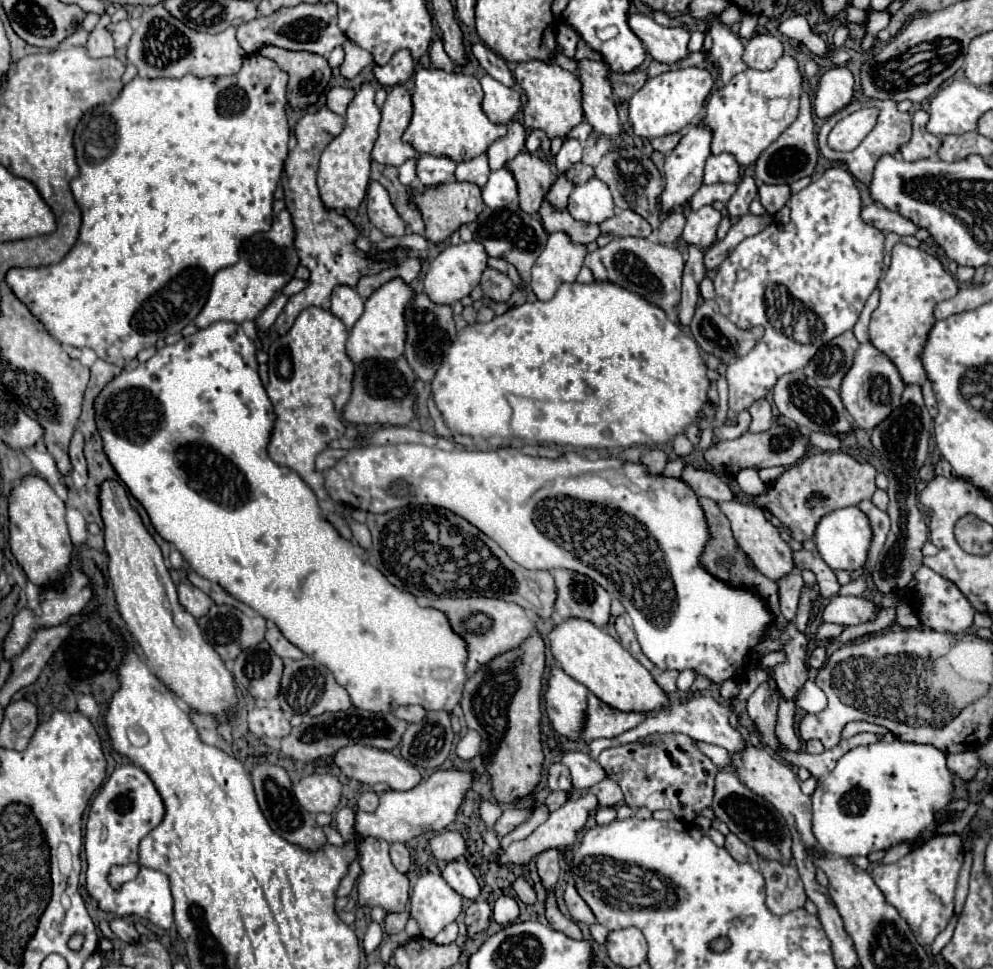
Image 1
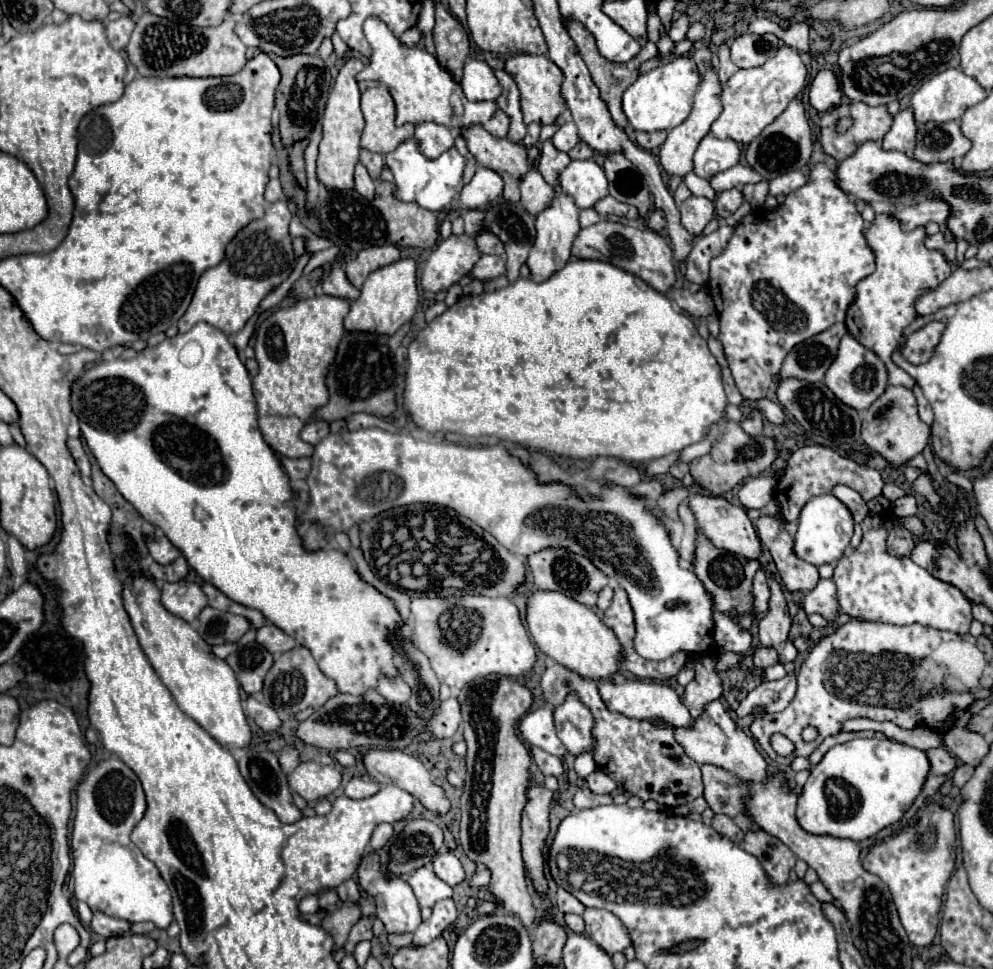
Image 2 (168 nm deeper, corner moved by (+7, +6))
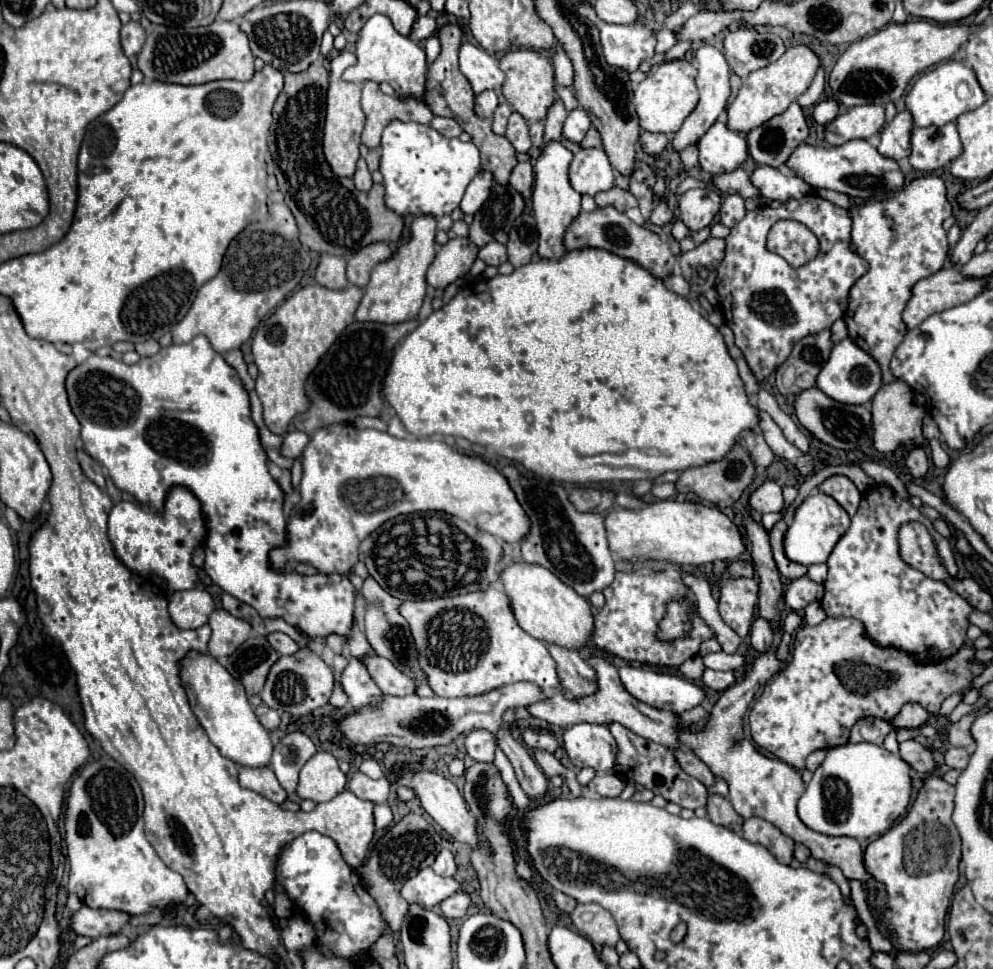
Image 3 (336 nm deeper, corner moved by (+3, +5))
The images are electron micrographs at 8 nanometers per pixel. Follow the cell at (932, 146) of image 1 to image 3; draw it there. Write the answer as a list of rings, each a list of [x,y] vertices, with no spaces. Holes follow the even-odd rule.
[[[904,109],[900,111],[892,123],[888,123],[884,129],[882,129],[882,141],[878,145],[878,151],[886,157],[892,157],[892,159],[902,159],[902,157],[908,157],[910,151],[912,151],[912,145],[910,145],[910,131],[912,131],[914,123],[912,123],[912,115]]]

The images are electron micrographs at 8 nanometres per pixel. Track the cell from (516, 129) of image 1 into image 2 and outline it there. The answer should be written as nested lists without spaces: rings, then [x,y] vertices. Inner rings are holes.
[[[496,112],[486,124],[484,128],[492,134],[492,136],[498,136],[498,138],[504,138],[508,134],[508,116],[504,116],[504,112]]]

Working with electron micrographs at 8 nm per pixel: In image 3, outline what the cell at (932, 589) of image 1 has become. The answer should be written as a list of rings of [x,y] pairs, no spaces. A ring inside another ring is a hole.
[[[878,485],[862,497],[850,529],[830,553],[822,607],[828,617],[856,617],[864,623],[868,637],[882,647],[904,649],[920,661],[932,659],[932,651],[936,657],[948,657],[968,639],[966,631],[970,627],[968,615],[972,613],[972,605],[944,581],[934,581],[902,561],[898,531],[910,521],[918,521],[928,529],[949,575],[957,577],[958,567],[950,542],[936,533],[932,521],[898,497],[888,485]]]

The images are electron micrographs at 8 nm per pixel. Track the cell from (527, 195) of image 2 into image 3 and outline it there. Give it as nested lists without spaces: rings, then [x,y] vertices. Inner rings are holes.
[[[518,163],[512,171],[510,177],[510,185],[524,197],[530,199],[532,197],[532,181],[534,181],[534,167],[532,163]]]

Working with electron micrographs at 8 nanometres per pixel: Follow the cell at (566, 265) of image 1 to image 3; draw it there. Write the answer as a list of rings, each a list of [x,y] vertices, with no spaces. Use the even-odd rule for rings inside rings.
[[[552,141],[542,147],[540,157],[534,163],[534,173],[536,173],[536,183],[534,183],[534,195],[532,195],[532,207],[534,207],[534,219],[538,225],[538,235],[540,235],[540,245],[538,245],[538,255],[542,259],[558,261],[564,257],[564,229],[572,225],[576,219],[576,213],[580,213],[580,193],[572,189],[568,183],[568,165],[572,161],[572,153],[558,141]]]

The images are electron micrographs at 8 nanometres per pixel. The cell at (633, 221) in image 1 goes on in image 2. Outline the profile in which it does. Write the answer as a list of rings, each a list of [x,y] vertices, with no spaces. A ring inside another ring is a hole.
[[[604,196],[602,200],[598,200],[598,202],[594,204],[594,210],[596,210],[600,216],[610,216],[610,214],[626,216],[626,214],[628,214],[628,204],[618,202],[614,196]]]

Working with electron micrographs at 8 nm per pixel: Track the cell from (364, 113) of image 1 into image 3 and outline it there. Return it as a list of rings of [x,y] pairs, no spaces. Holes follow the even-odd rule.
[[[340,51],[330,61],[330,89],[328,89],[328,101],[326,101],[326,123],[324,123],[324,157],[332,169],[332,173],[340,177],[352,177],[356,169],[356,161],[360,157],[358,145],[360,145],[360,133],[364,129],[364,113],[360,107],[360,91],[362,87],[356,83],[348,83],[342,79],[344,69],[348,65],[356,63],[356,55],[350,51]]]

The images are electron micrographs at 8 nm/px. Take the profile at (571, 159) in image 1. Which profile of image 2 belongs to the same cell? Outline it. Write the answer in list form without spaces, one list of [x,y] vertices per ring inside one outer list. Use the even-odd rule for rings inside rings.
[[[564,122],[558,132],[552,136],[552,142],[558,150],[562,152],[570,152],[576,144],[578,144],[578,130],[576,130],[576,124],[574,122]]]

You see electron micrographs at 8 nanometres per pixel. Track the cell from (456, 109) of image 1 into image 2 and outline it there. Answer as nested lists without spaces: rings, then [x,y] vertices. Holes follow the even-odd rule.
[[[368,18],[364,22],[364,36],[372,48],[372,54],[368,58],[368,64],[364,66],[362,72],[356,74],[356,80],[378,80],[384,86],[388,86],[394,102],[396,102],[396,126],[402,126],[406,122],[420,124],[420,122],[436,122],[444,124],[450,130],[462,132],[462,128],[468,128],[472,124],[484,124],[494,116],[498,110],[496,102],[470,102],[460,84],[440,68],[436,56],[428,54],[426,50],[420,50],[418,46],[404,46],[400,40],[392,34],[392,30],[380,20],[380,18]],[[452,96],[458,96],[462,102],[462,114],[456,114],[452,110]]]

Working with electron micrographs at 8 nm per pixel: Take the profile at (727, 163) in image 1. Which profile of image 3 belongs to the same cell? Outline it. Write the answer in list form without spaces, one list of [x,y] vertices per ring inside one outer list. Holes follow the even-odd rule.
[[[716,121],[698,143],[700,167],[710,175],[736,171],[748,157],[746,137],[728,131],[722,121]]]

